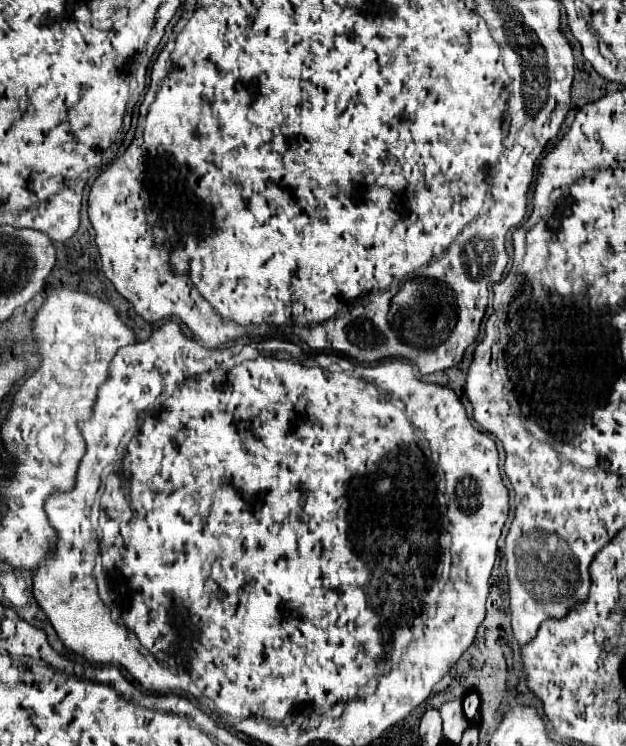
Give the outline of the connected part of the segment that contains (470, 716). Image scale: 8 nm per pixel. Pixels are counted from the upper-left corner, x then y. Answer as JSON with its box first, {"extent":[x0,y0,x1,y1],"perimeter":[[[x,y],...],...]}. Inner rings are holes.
{"extent":[463,691,481,725],"perimeter":[[[471,691],[471,693],[467,693],[463,697],[463,713],[465,713],[467,721],[473,723],[473,725],[477,725],[481,721],[481,715],[479,715],[479,697],[477,697],[475,691]]]}

